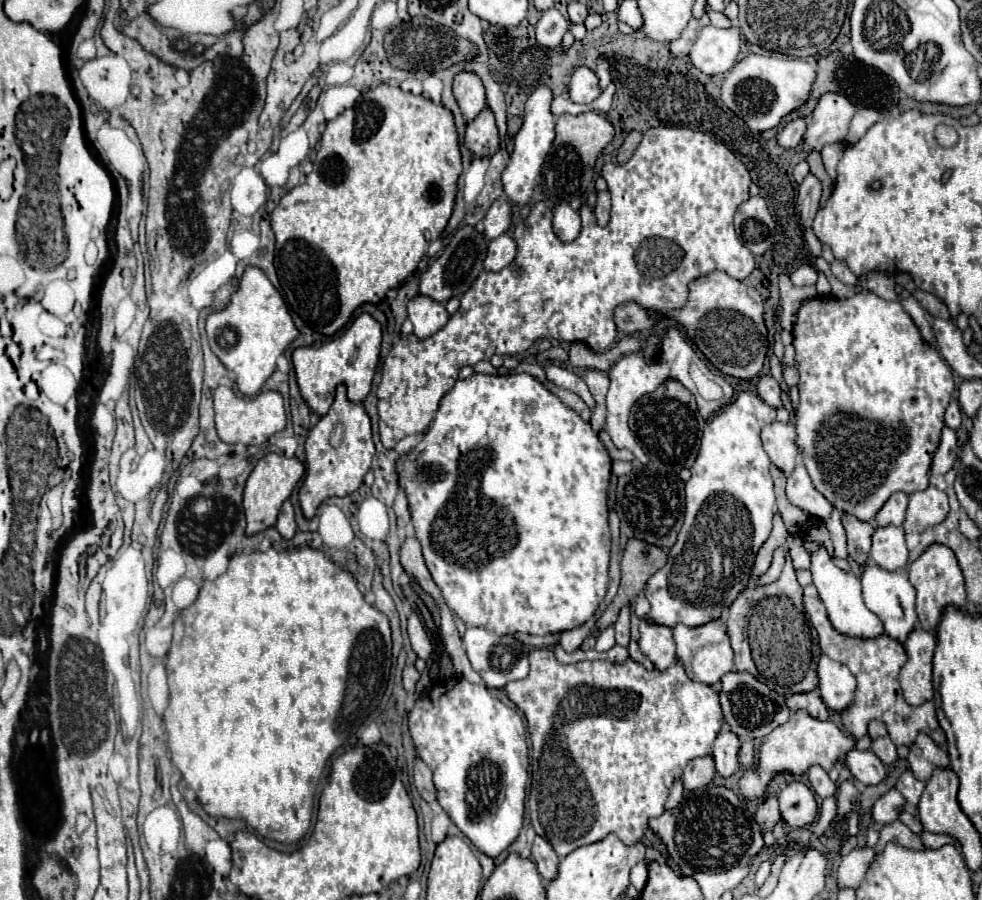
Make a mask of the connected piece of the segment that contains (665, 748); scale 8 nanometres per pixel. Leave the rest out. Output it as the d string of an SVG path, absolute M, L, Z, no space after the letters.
M536 648L530 650L528 654L528 662L530 662L530 674L524 680L516 680L516 682L508 682L506 684L506 694L508 698L524 712L526 722L528 722L528 732L532 732L532 750L534 750L534 766L532 766L532 788L530 788L530 798L528 798L528 810L530 810L530 820L532 826L536 830L536 834L544 836L552 848L556 850L558 856L566 856L572 850L598 842L602 838L606 838L608 834L616 834L626 846L636 844L638 840L642 840L644 830L648 826L650 818L656 818L664 812L664 802L668 798L668 792L674 784L676 778L682 776L684 766L698 758L698 756L708 756L712 752L712 742L716 740L724 720L722 720L722 712L720 712L720 702L718 702L718 692L708 686L708 684L700 684L700 682L692 682L688 680L680 660L676 664L672 664L670 668L666 668L664 672L656 672L656 670L646 670L642 664L634 662L634 660L626 660L622 664L610 664L604 660L592 660L592 662L576 662L576 664L560 664L550 648Z

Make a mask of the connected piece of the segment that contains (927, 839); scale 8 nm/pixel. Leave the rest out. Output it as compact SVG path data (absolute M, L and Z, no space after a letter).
M922 832L920 834L920 838L922 838L922 842L924 842L924 846L926 848L942 848L944 844L954 844L958 850L960 850L960 844L956 844L956 840L952 840L950 836L946 836L946 834L932 834L932 832Z

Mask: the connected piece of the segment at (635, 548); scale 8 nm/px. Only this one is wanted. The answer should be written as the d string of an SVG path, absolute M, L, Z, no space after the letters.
M630 538L620 562L622 582L618 588L618 594L608 604L608 610L620 610L628 602L634 600L644 590L644 584L652 572L658 572L666 564L666 554L662 548L652 546L644 540Z

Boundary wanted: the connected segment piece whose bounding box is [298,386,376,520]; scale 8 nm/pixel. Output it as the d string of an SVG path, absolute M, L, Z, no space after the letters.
M336 388L336 400L330 412L320 418L320 422L308 432L306 438L306 478L300 486L298 500L304 512L304 518L310 520L318 506L330 496L348 496L364 480L364 474L372 466L372 458L376 454L372 442L372 428L366 410L360 404L354 404L346 396L346 388Z

